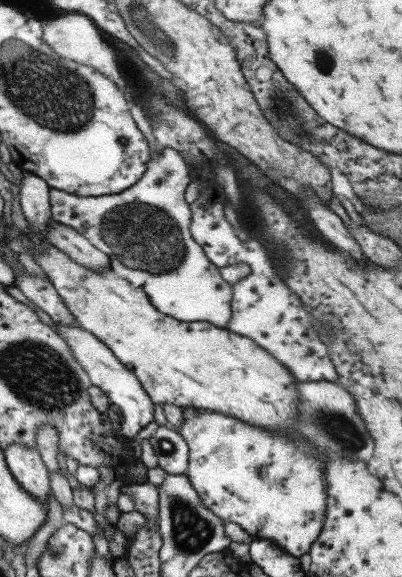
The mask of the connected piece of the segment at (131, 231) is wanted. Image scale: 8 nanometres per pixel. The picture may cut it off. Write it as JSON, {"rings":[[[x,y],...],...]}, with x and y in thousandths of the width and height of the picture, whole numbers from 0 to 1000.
{"rings":[[[403,256],[398,270],[378,274],[363,284],[363,298],[353,302],[353,308],[338,319],[328,319],[328,326],[318,326],[313,333],[259,336],[259,340],[184,340],[174,333],[124,326],[119,347],[129,381],[204,406],[229,423],[229,430],[259,437],[274,451],[269,454],[274,468],[303,478],[313,489],[323,489],[328,503],[348,503],[373,520],[373,530],[383,537],[428,548],[448,558],[468,562],[517,558],[542,568],[562,568],[577,548],[572,516],[587,510],[587,496],[572,496],[562,485],[552,485],[547,468],[512,451],[507,433],[498,433],[498,426],[478,416],[473,406],[478,371],[473,354],[458,347],[473,315],[478,308],[458,274],[428,256]]]}

